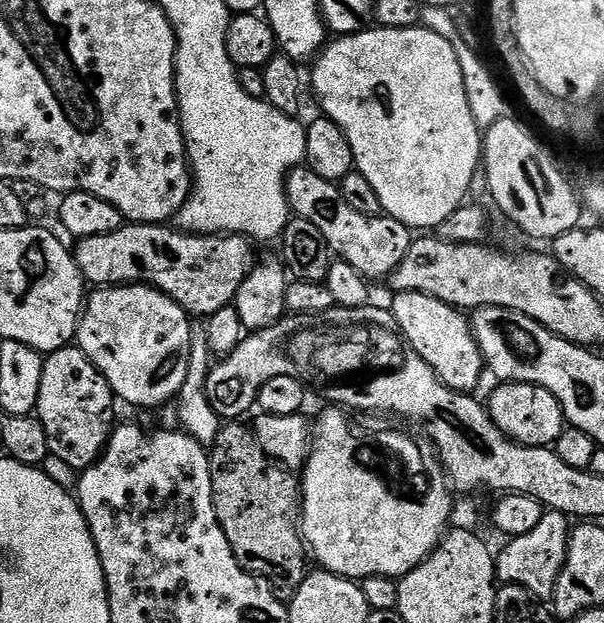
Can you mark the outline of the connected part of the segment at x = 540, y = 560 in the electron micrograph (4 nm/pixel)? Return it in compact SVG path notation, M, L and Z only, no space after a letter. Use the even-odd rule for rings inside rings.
M545 510L542 521L530 529L530 533L513 535L508 543L495 556L496 577L501 584L513 583L530 589L539 599L551 600L558 577L564 568L568 552L568 537L570 534L569 516L560 511Z

